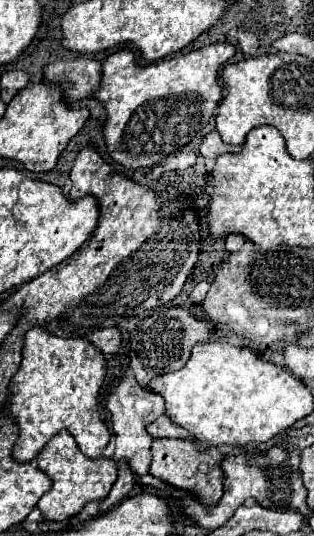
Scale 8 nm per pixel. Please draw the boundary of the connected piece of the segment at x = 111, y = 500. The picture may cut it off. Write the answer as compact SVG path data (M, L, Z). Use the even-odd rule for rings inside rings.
M120 460L120 462L118 462L118 468L120 468L118 480L114 482L110 494L98 504L98 514L102 514L102 512L114 508L116 504L120 504L120 502L126 498L126 494L132 490L134 482L136 482L136 474L130 472L130 466L128 466L126 460Z

